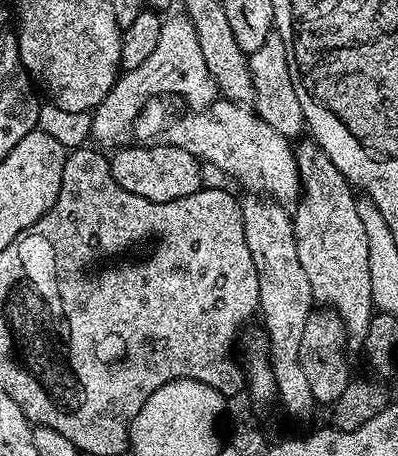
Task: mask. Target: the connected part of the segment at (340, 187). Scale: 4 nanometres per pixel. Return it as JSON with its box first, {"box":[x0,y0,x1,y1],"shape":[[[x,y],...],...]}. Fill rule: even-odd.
{"box":[292,141,375,336],"shape":[[[298,141],[295,153],[303,179],[303,193],[295,206],[297,214],[295,210],[292,215],[299,264],[303,264],[303,272],[307,272],[314,303],[334,310],[350,335],[364,336],[369,330],[375,307],[371,296],[367,232],[357,211],[358,195],[317,142]]]}

